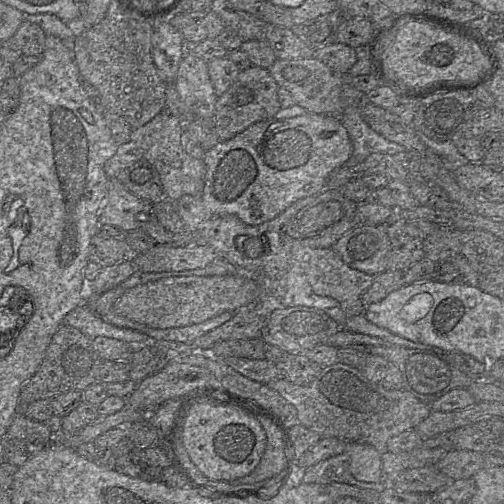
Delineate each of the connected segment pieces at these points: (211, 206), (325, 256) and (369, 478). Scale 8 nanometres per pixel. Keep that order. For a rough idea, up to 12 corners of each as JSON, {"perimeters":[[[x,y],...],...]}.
{"perimeters":[[[339,117],[263,120],[205,152],[192,231],[325,192],[352,152]],[[293,244],[291,265],[314,293],[339,302],[322,310],[344,328],[364,315],[375,276],[333,248]],[[348,443],[354,478],[381,481],[382,459],[373,446]]]}

